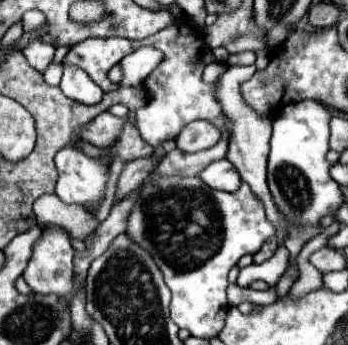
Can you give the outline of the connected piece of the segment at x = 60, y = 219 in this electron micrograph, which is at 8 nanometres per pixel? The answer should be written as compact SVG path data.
M43 194L33 204L33 214L39 224L57 224L69 230L73 238L85 240L93 230L97 230L99 220L91 212L85 212L81 206L65 204L55 194Z

